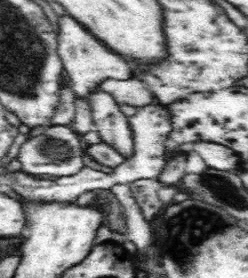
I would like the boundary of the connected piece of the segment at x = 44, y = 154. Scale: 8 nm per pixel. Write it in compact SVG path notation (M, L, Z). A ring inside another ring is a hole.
M69 125L48 126L43 133L26 140L20 146L20 153L16 158L22 164L21 172L36 177L49 174L51 177L68 177L80 173L83 164L84 143L78 132Z

